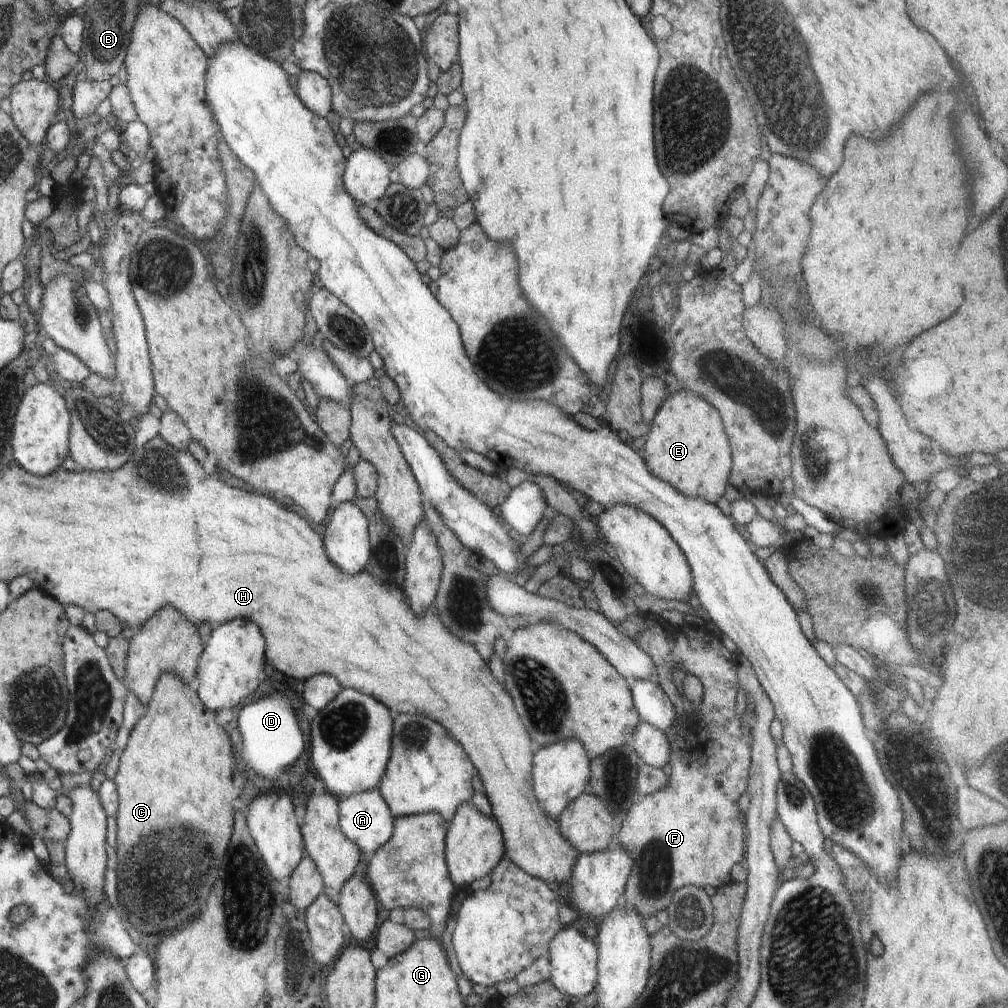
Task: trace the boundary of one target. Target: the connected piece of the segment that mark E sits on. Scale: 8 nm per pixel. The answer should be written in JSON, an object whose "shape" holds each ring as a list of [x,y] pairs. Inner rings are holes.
{"shape":[[[685,387],[671,394],[639,444],[644,448],[641,455],[651,475],[664,480],[677,492],[714,504],[724,495],[729,484],[731,447],[718,410],[700,394]]]}

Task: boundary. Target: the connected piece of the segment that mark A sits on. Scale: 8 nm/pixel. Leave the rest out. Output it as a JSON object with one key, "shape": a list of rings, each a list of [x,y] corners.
{"shape":[[[378,788],[342,798],[339,804],[339,826],[361,854],[373,854],[393,836],[394,817],[382,799]]]}

